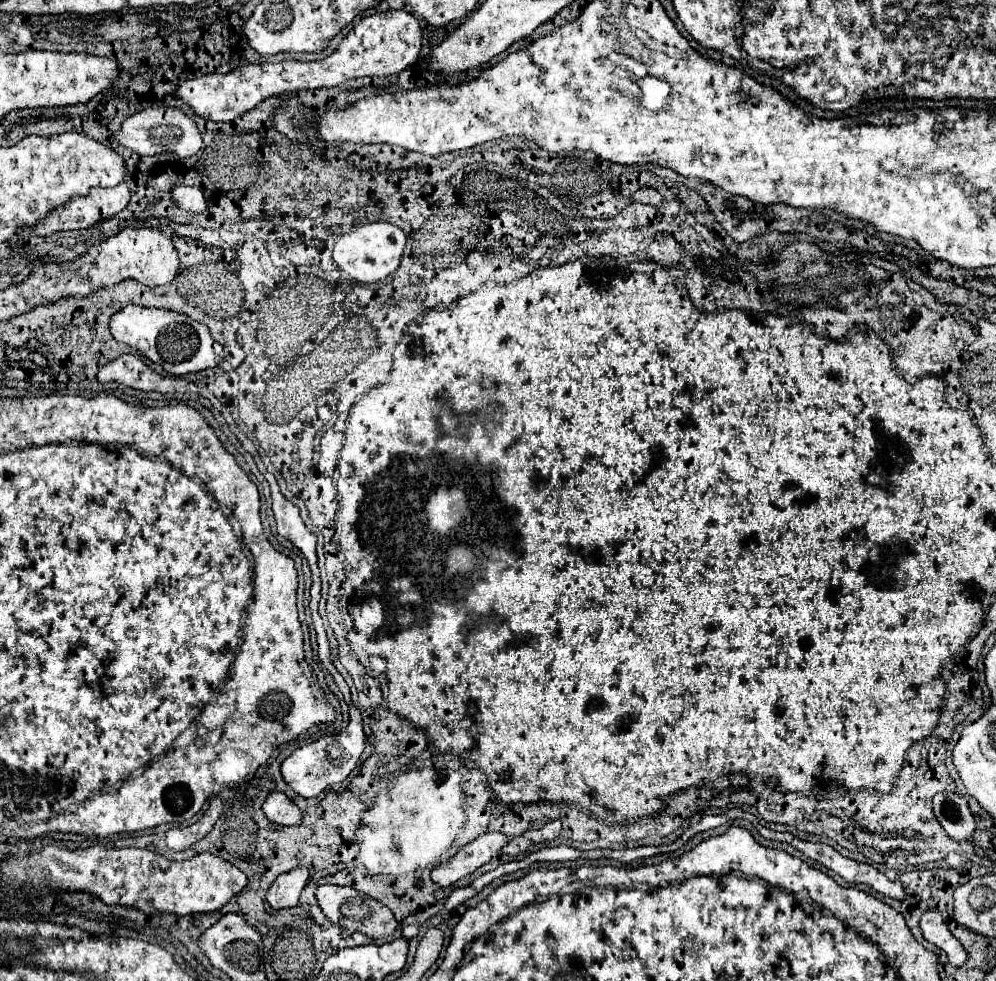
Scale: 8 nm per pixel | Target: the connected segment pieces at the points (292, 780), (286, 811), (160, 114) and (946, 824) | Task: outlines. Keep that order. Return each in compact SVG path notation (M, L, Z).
M349 705L349 725L337 733L337 735L323 735L317 741L297 749L281 763L281 775L285 783L301 797L317 797L321 791L325 791L331 785L341 783L359 763L359 757L363 753L363 727L361 727L361 713L357 707Z
M279 791L269 793L269 797L263 803L263 813L275 825L299 825L301 823L301 811L297 809L297 805Z
M147 107L131 117L127 117L117 133L117 141L127 149L135 151L137 155L157 155L163 151L175 151L181 157L195 155L203 141L195 127L195 123L179 109L165 109L165 107Z
M937 793L933 811L945 833L955 841L967 841L975 831L975 821L967 801L959 793Z

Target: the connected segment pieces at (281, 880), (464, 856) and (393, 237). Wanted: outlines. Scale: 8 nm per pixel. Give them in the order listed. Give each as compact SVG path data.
M293 869L289 873L279 875L267 891L267 903L273 909L291 909L299 903L299 893L307 885L309 871L307 869Z
M483 833L483 835L479 835L475 841L461 847L447 863L437 865L431 871L433 883L437 883L441 887L457 883L465 875L471 875L475 869L479 869L481 865L485 865L487 861L497 857L501 847L507 841L509 839L503 833Z
M377 221L377 223L361 225L347 235L341 235L335 243L333 259L353 281L375 283L391 275L401 265L403 247L405 247L405 233L391 223Z

